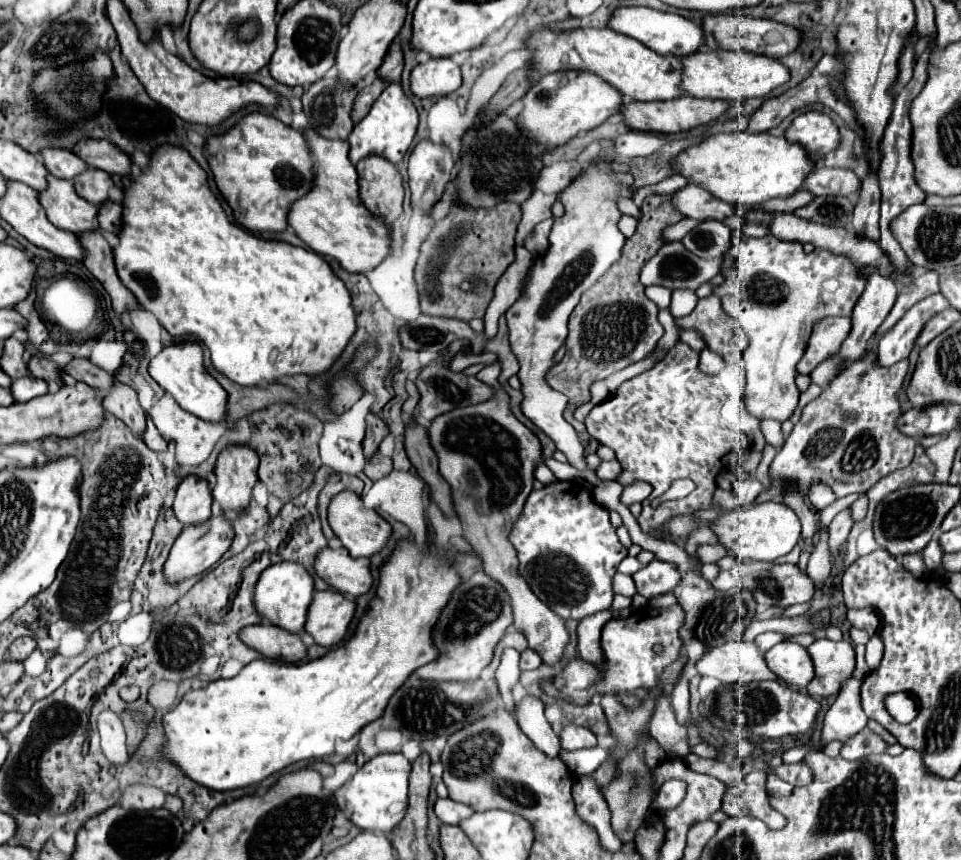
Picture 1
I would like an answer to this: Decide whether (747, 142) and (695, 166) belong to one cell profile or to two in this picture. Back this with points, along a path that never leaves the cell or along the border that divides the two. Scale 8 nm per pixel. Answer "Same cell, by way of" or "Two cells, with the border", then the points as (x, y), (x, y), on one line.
Same cell, by way of (703, 162)

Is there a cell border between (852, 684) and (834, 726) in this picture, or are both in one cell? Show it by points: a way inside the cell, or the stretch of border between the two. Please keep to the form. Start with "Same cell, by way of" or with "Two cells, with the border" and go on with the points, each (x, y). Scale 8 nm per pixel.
Same cell, by way of (835, 713)

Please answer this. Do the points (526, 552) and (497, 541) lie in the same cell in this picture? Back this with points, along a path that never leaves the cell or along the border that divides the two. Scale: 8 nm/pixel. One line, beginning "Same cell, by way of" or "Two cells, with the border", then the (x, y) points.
Two cells, with the border (523, 509), (513, 528), (510, 528), (508, 538), (517, 552), (521, 575), (534, 591)

